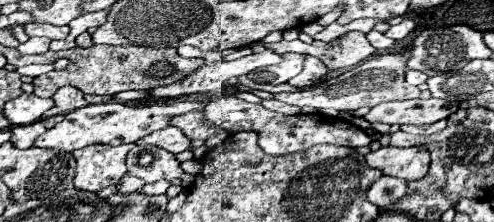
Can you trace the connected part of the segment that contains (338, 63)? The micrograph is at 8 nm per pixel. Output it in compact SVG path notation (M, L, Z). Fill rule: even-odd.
M349 32L345 34L345 38L329 48L325 42L313 42L313 44L303 44L301 40L293 40L293 42L287 42L287 40L281 40L277 44L265 44L265 48L271 48L273 52L277 54L283 54L283 52L301 52L301 54L311 54L315 58L319 58L325 66L331 66L333 70L339 70L339 68L349 68L349 66L355 66L363 60L367 60L369 56L375 54L375 48L369 44L369 40L365 38L363 32Z

